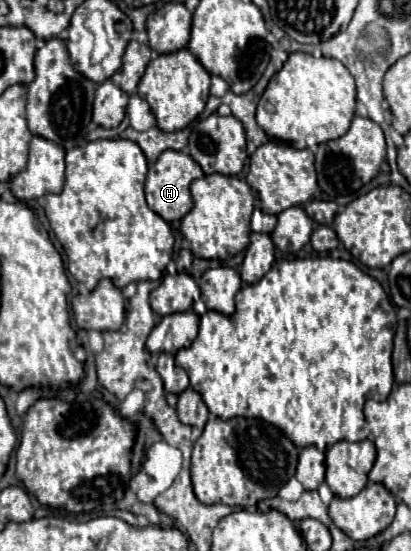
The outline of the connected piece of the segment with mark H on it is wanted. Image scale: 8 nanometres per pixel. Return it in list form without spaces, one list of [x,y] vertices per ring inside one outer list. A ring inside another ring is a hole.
[[[176,150],[162,152],[160,158],[154,164],[150,164],[148,178],[146,178],[146,200],[148,200],[150,210],[154,210],[166,222],[180,220],[192,208],[190,184],[192,184],[192,180],[202,178],[202,176],[204,176],[202,168],[198,168],[198,164],[188,154],[176,152]]]

